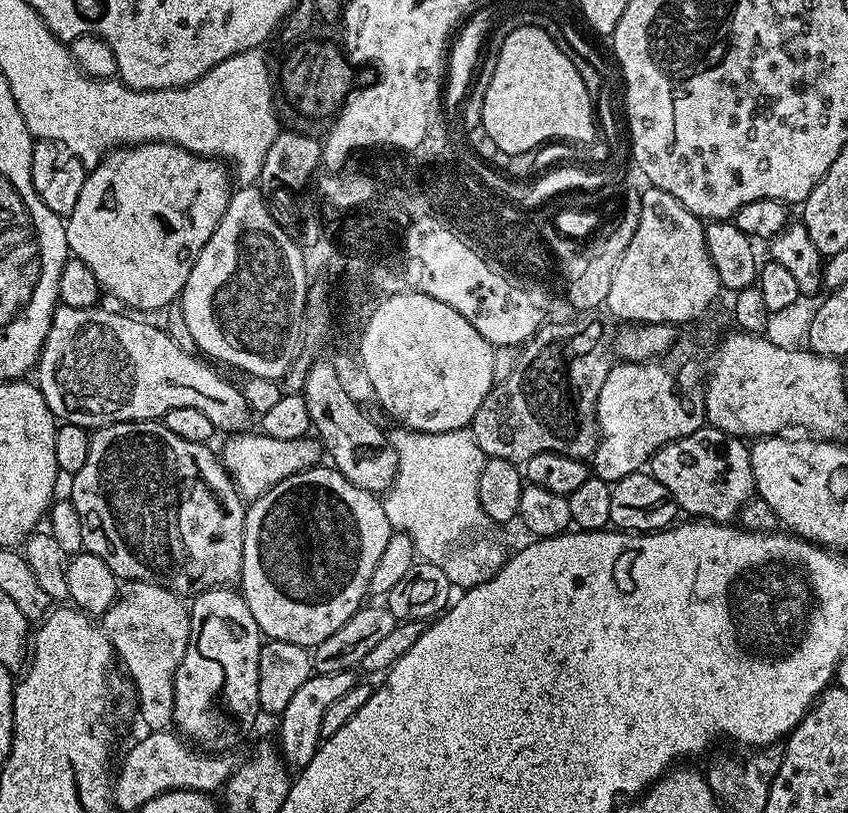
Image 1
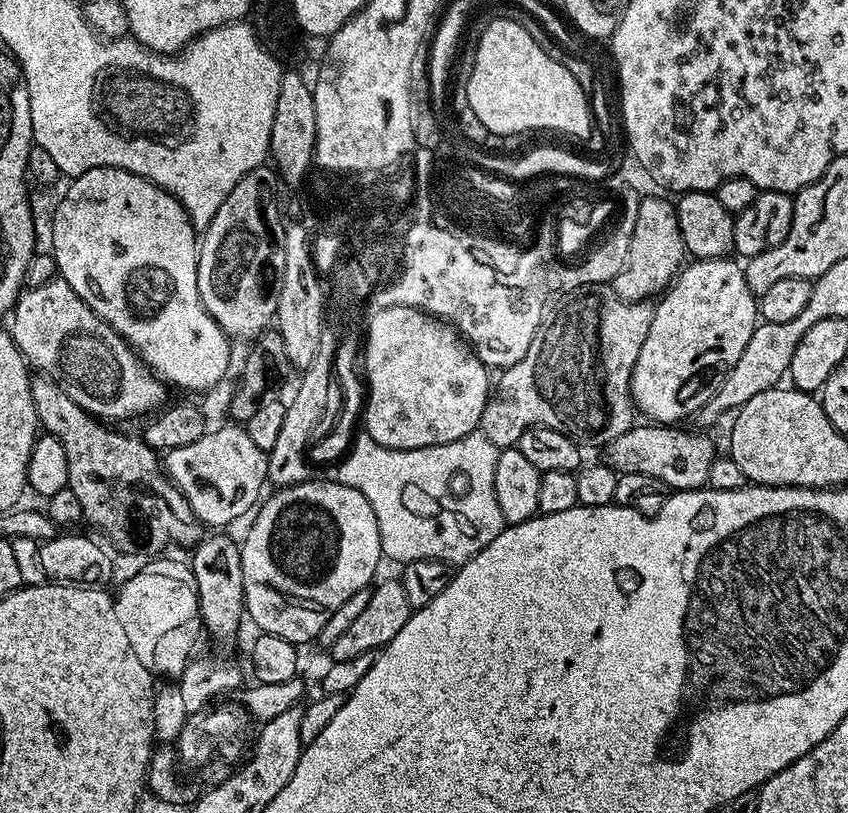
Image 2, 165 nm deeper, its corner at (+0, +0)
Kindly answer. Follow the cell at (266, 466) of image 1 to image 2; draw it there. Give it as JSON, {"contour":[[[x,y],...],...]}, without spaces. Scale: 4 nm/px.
{"contour":[[[228,422],[225,428],[216,428],[213,432],[212,429],[205,431],[204,436],[198,438],[198,442],[190,442],[190,446],[178,446],[178,450],[163,453],[162,468],[167,479],[171,480],[176,485],[176,489],[186,498],[192,513],[201,525],[208,527],[209,524],[212,527],[209,529],[220,530],[223,529],[220,528],[223,524],[232,524],[239,516],[246,515],[248,511],[251,513],[257,507],[261,499],[260,491],[264,486],[266,487],[268,479],[267,460],[266,453],[258,450],[258,446],[254,446],[247,427]]]}

